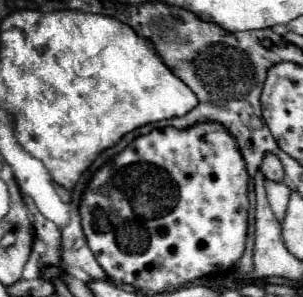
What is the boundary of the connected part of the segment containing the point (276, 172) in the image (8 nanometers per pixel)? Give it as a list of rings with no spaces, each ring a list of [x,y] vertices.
[[[265,153],[259,171],[261,171],[267,179],[271,179],[271,181],[283,181],[283,177],[285,177],[283,165],[281,165],[279,157],[273,155],[273,153]]]

